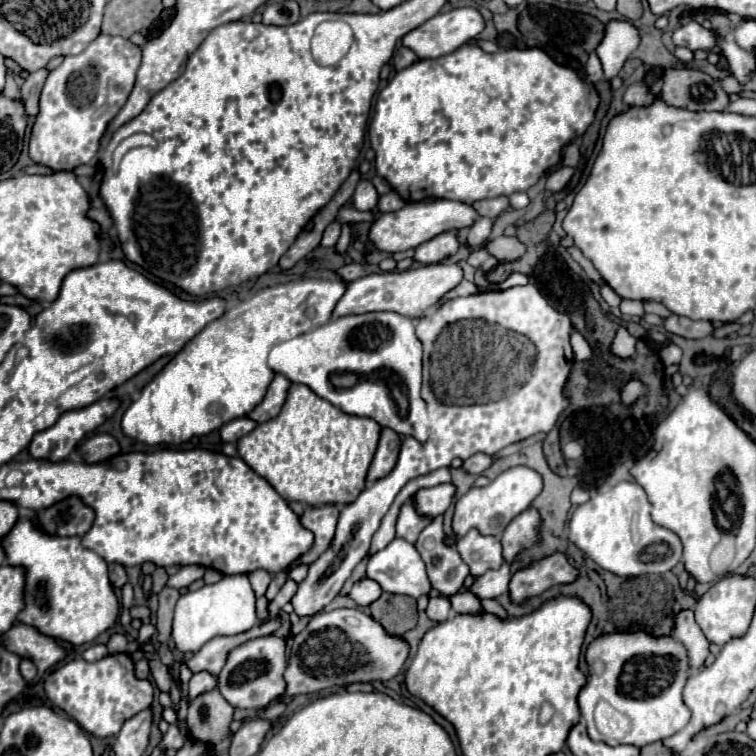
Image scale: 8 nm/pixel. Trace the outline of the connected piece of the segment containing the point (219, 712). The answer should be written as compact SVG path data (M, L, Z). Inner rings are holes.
M218 689L208 691L206 695L192 699L190 703L190 711L188 711L190 735L198 741L212 743L214 753L220 755L230 747L228 727L232 723L232 715L234 715L234 707L226 703L222 693Z

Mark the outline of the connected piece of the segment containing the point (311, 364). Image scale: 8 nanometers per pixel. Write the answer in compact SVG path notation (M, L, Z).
M364 313L338 317L276 345L268 355L268 367L286 375L292 383L308 385L318 397L348 415L370 417L400 435L426 441L428 413L426 403L420 399L422 343L414 333L414 321L404 315Z

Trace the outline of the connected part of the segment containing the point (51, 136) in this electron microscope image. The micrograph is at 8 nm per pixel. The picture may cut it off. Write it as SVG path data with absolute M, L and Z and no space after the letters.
M100 33L80 55L64 57L60 67L48 73L40 113L30 137L30 157L38 165L56 171L70 171L78 165L88 165L100 151L100 139L106 125L126 103L136 71L140 67L140 47L128 39Z

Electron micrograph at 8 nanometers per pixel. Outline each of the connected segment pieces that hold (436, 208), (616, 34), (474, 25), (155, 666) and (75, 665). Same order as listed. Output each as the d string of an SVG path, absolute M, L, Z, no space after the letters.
M430 201L430 203L406 203L400 211L382 215L372 227L370 227L370 241L386 253L396 251L408 251L416 249L418 245L430 241L432 237L444 233L444 231L460 231L464 227L474 225L480 219L476 209L468 203L460 201Z
M610 21L606 25L606 35L596 49L596 55L602 61L604 77L608 81L620 73L624 61L638 47L638 43L640 43L638 31L628 21Z
M458 7L458 9L446 11L446 13L434 15L432 19L428 19L420 27L416 27L408 35L404 35L402 45L412 49L418 55L418 59L432 59L432 57L446 55L446 53L458 49L460 45L468 43L470 39L474 39L482 31L484 31L484 17L480 15L480 11L474 7Z
M152 659L150 661L150 671L152 671L152 677L154 677L158 689L168 691L170 689L170 673L166 671L166 667L162 667L162 663L158 659Z
M126 653L108 655L96 663L72 659L60 665L46 679L44 691L52 705L66 711L86 733L92 733L96 737L118 735L124 721L150 707L154 699L154 689L150 681L136 679L134 663Z

